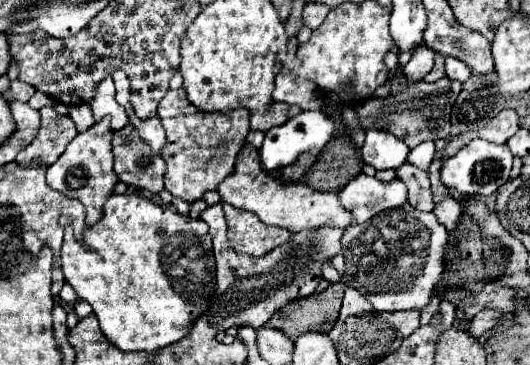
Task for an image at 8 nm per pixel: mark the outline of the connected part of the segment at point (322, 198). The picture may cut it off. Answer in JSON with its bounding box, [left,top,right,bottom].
[217,145,353,233]

